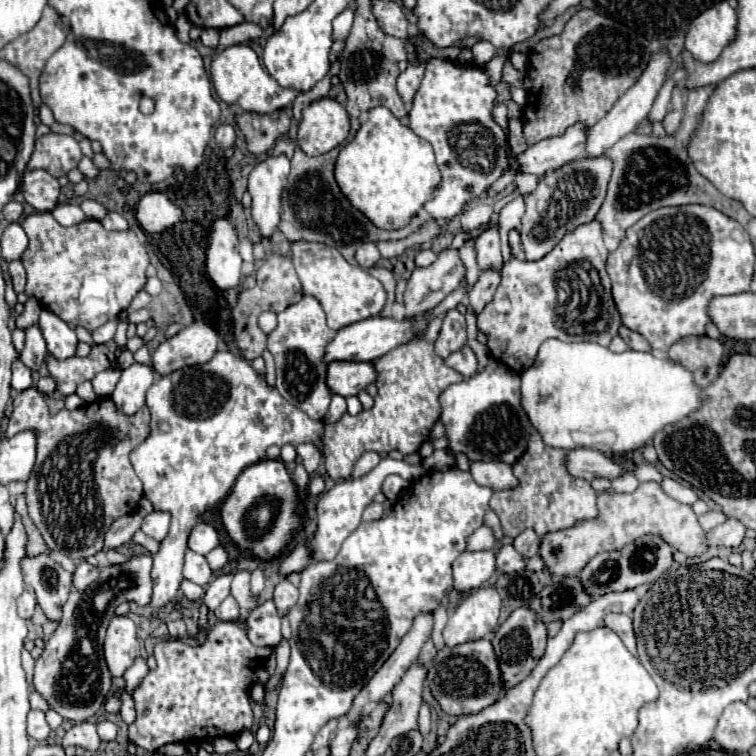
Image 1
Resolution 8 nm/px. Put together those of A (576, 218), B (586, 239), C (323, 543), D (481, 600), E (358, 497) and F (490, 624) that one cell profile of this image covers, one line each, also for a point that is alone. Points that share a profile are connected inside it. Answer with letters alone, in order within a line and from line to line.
A
B
C E
D F

